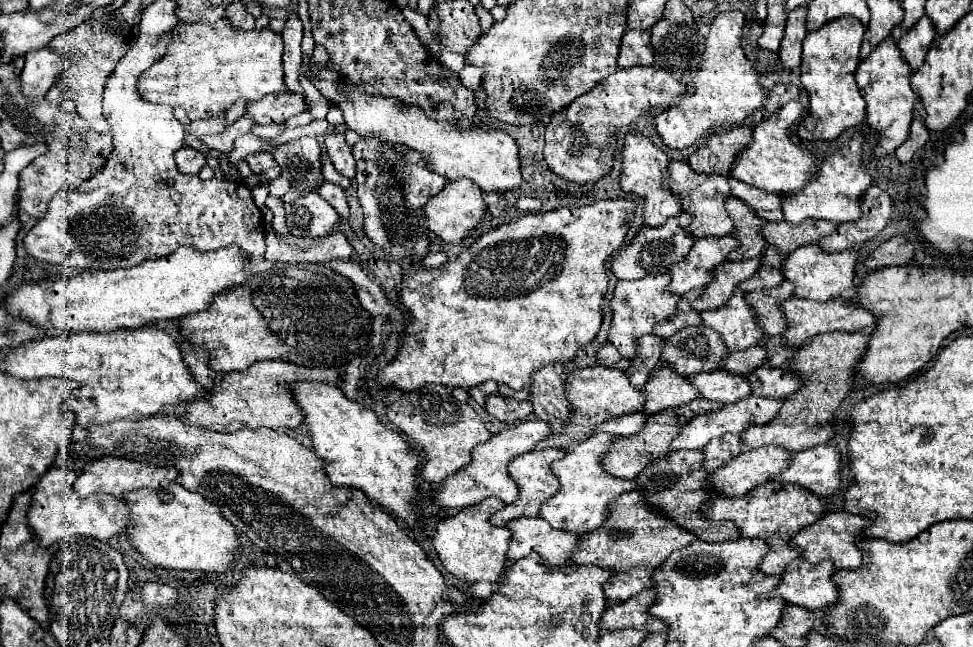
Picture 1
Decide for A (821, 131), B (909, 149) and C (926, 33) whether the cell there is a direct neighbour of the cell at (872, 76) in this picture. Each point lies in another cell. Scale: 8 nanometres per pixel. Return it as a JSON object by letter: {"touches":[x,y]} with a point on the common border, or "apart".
{"A":{"touches":[860,91]},"B":{"touches":[909,126]},"C":{"touches":[904,56]}}

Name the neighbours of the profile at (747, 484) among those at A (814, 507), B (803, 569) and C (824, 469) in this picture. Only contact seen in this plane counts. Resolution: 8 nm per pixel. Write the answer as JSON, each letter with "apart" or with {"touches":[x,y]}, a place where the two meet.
{"A":{"touches":[748,491]},"B":"apart","C":{"touches":[787,467]}}

